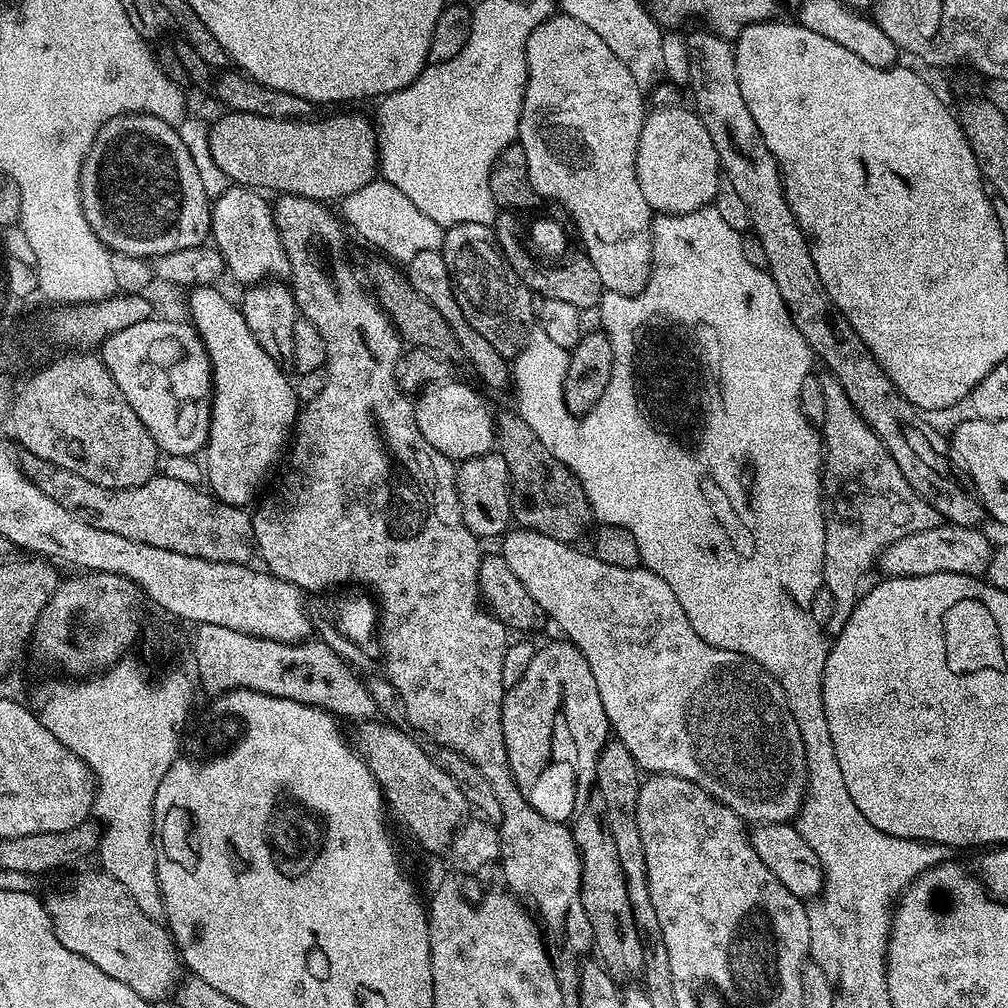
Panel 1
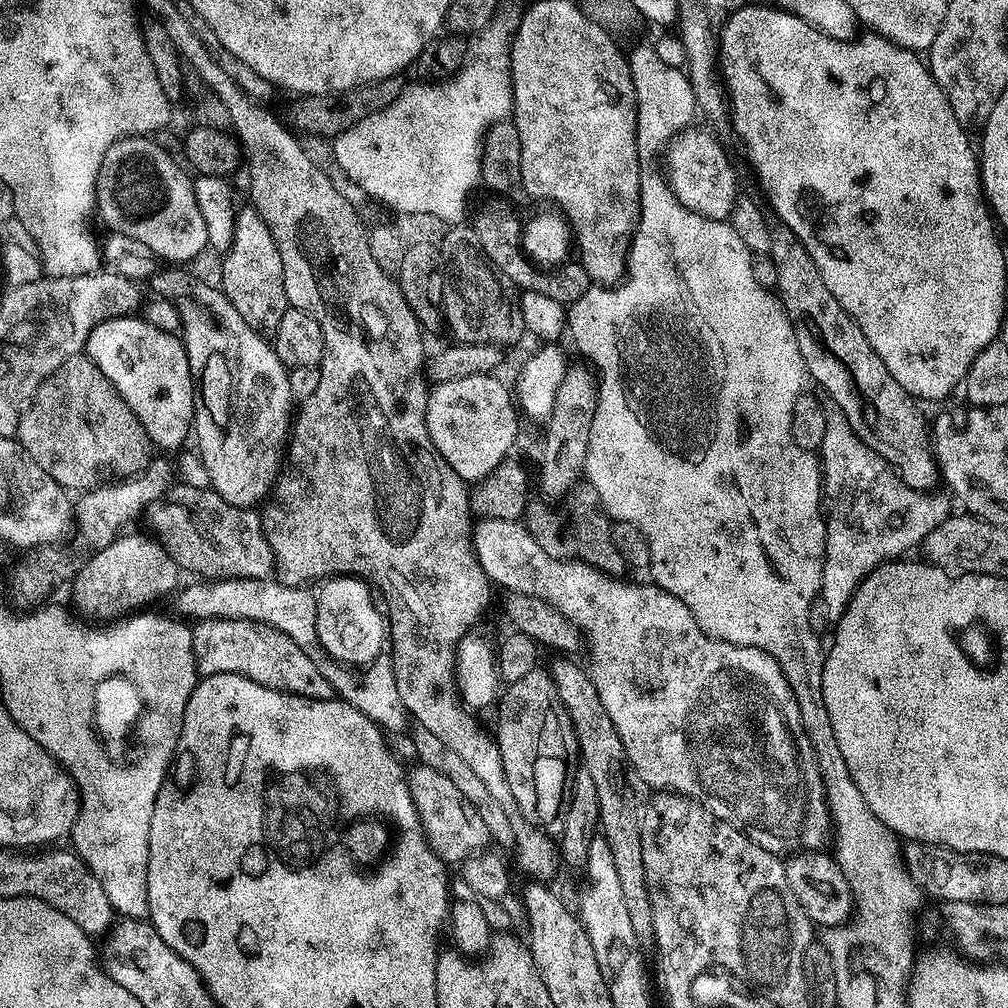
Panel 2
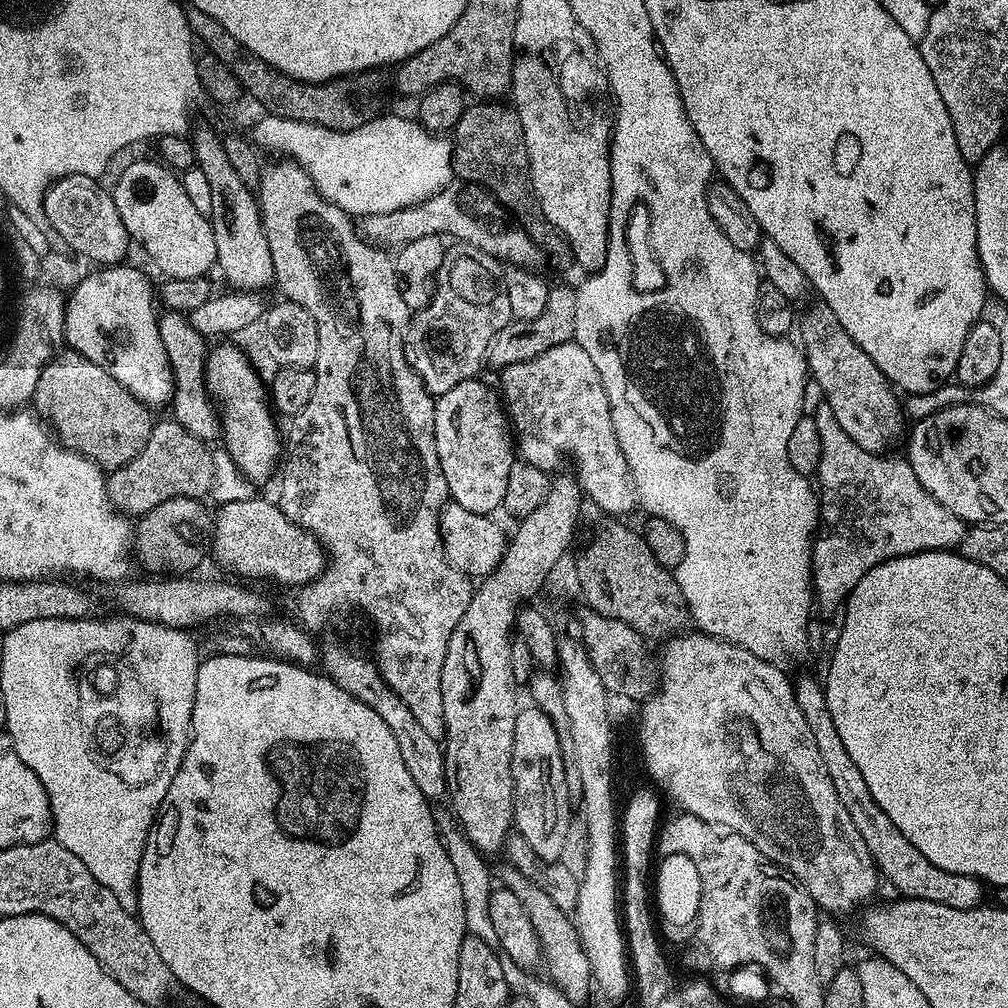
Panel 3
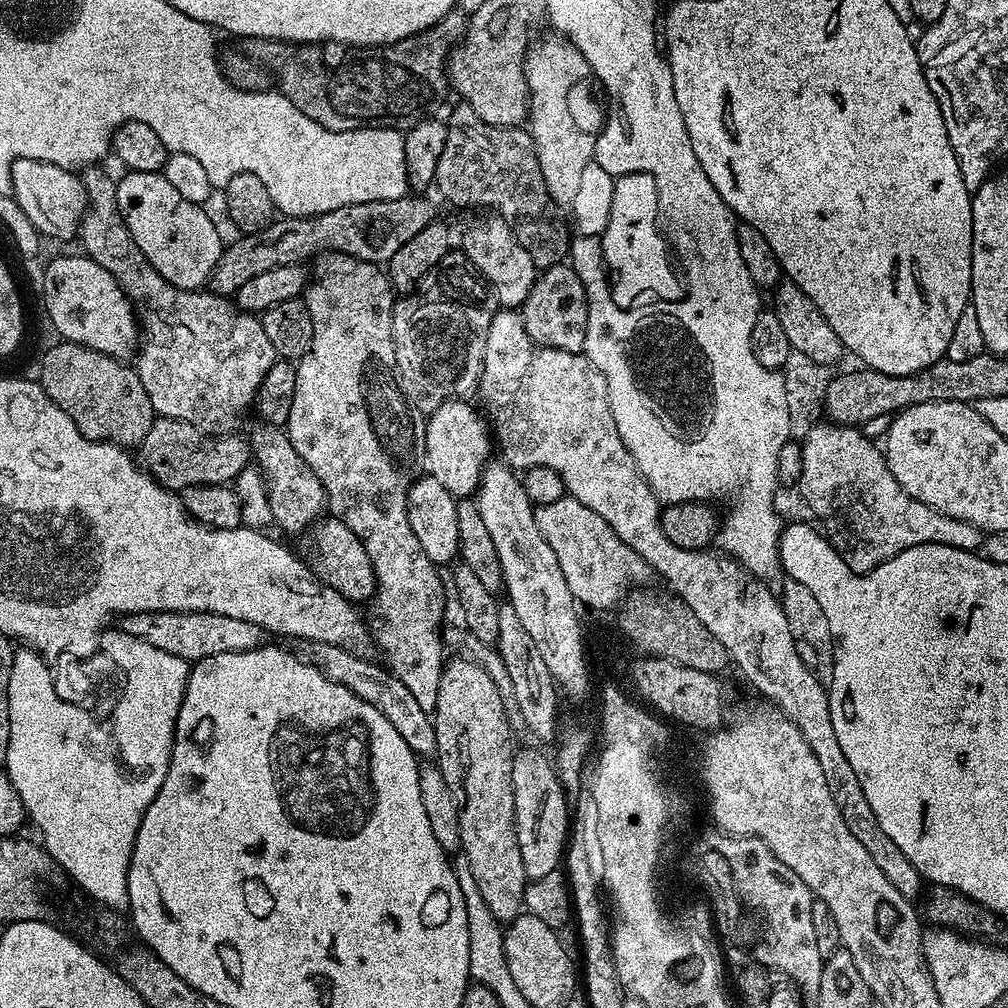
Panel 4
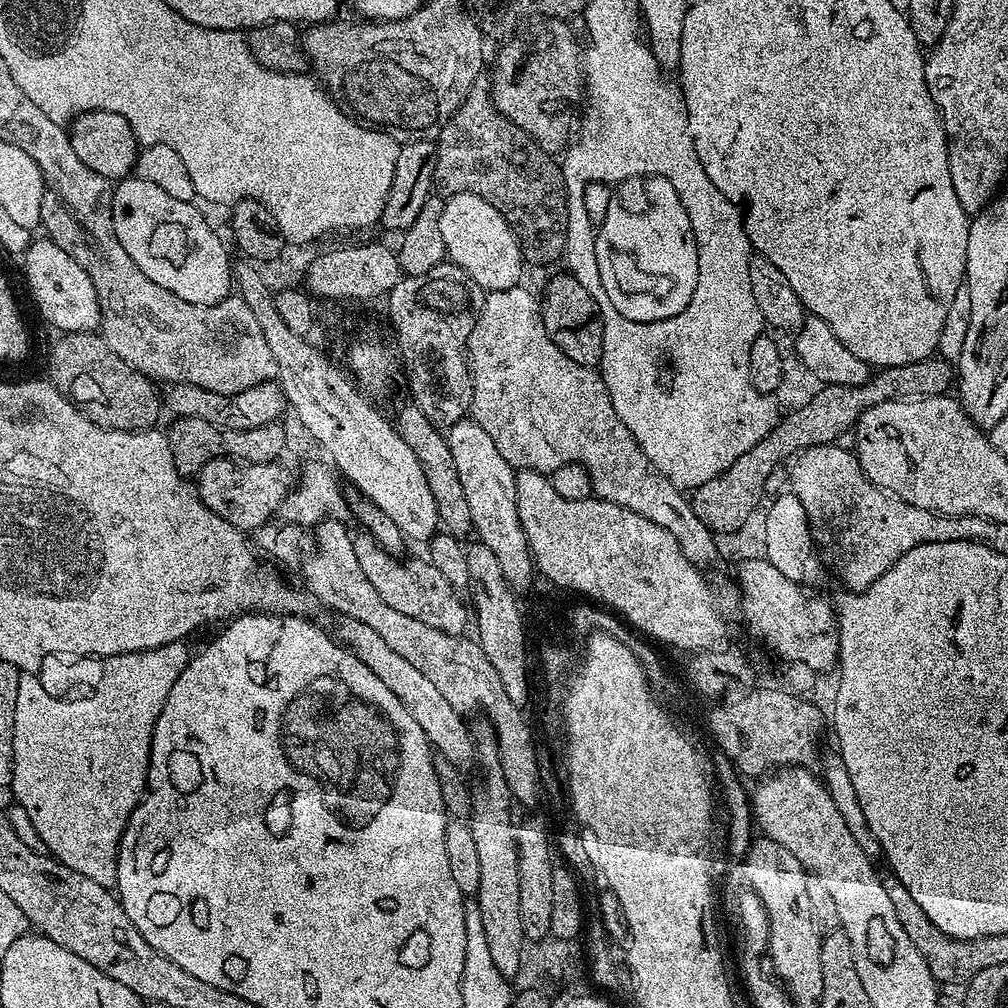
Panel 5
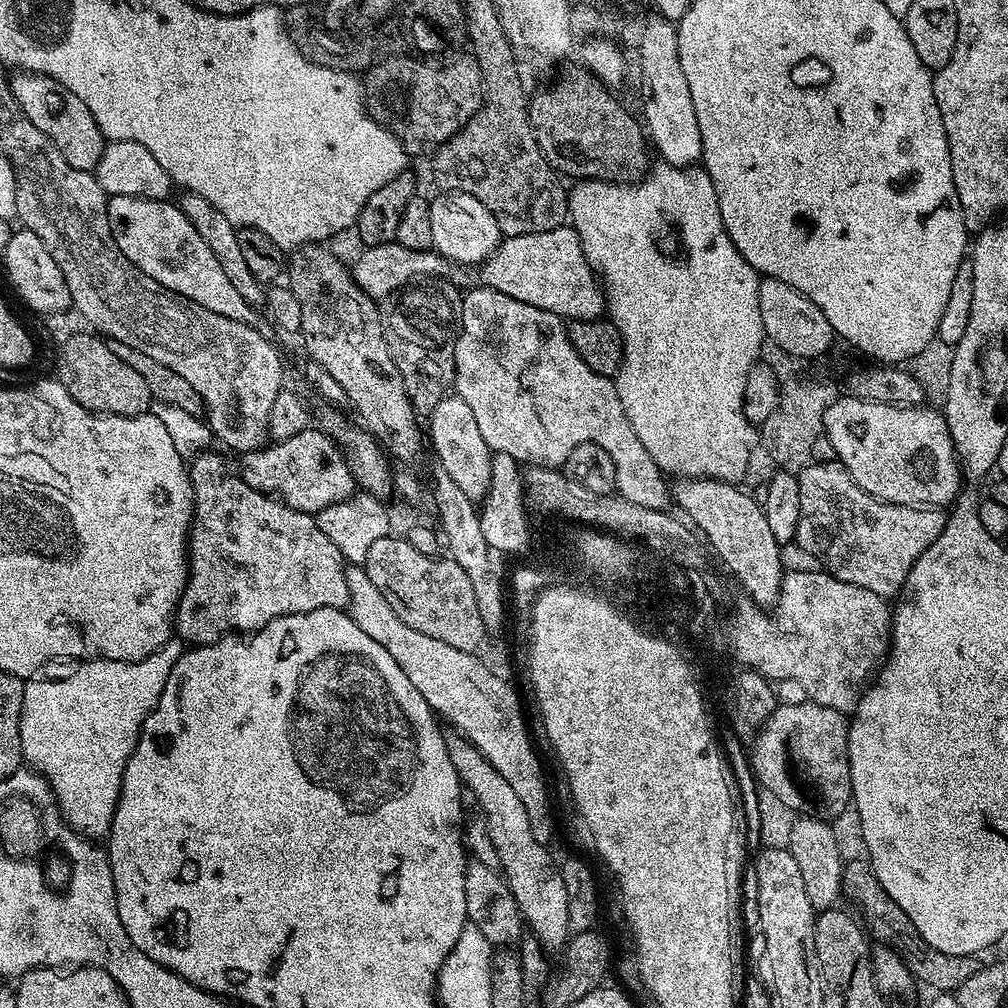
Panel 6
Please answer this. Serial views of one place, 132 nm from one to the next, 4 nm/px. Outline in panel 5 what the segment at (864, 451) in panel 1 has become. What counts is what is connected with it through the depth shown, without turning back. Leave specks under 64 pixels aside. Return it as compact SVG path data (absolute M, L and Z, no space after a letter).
M839 443L823 444L813 448L805 448L791 461L790 490L802 502L802 510L806 510L808 525L812 531L812 539L825 557L832 559L838 575L844 579L843 587L853 592L862 592L874 583L906 550L914 550L914 546L922 546L930 542L958 542L959 540L995 541L998 526L993 520L981 516L947 516L930 510L922 510L913 504L899 500L890 492L885 492L862 470L855 451L840 448Z

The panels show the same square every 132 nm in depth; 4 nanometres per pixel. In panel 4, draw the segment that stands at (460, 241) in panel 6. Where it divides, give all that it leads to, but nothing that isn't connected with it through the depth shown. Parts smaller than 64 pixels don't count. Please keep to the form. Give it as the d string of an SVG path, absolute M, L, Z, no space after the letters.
M489 215L489 220L476 220L464 232L462 250L470 258L476 271L484 277L497 305L504 310L516 310L526 302L538 275L536 263L526 254L522 242L514 238L510 226L499 216Z

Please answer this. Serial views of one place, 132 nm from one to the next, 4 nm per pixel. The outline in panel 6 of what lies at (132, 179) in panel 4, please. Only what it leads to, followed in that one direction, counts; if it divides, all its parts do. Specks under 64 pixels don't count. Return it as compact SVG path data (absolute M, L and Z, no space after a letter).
M109 196L108 217L118 250L122 250L142 274L150 274L150 278L166 286L166 290L177 292L198 306L206 306L206 310L214 310L214 314L222 314L222 318L234 318L251 328L261 327L256 313L259 311L230 286L230 278L226 278L218 258L175 203L148 200L144 196Z

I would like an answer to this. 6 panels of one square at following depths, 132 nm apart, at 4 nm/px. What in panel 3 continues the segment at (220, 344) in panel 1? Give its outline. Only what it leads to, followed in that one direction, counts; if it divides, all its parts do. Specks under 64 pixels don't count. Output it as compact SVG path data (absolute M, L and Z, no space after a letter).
M228 342L209 351L205 364L205 384L217 405L221 419L222 441L226 454L253 484L266 481L282 454L282 440L278 438L275 415L268 390L249 360Z

